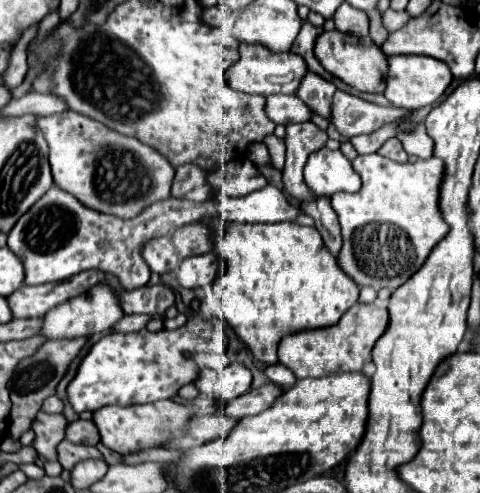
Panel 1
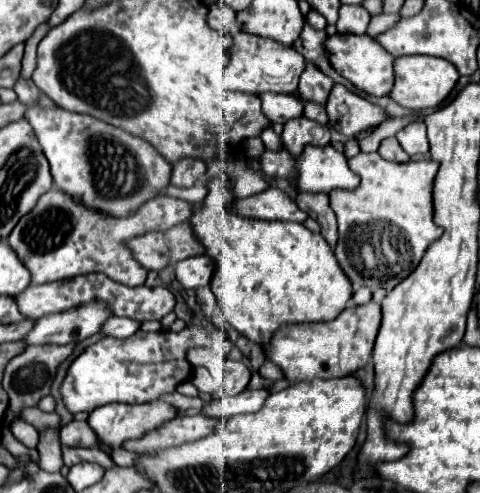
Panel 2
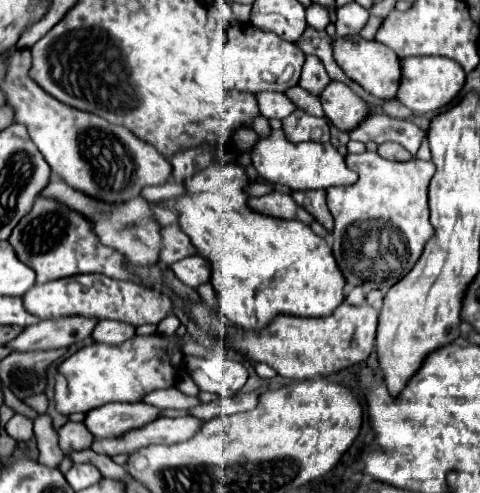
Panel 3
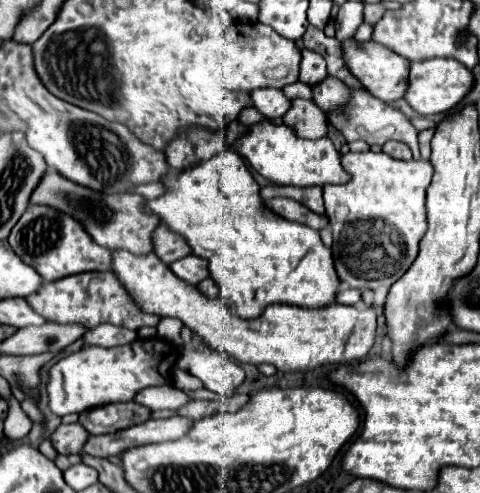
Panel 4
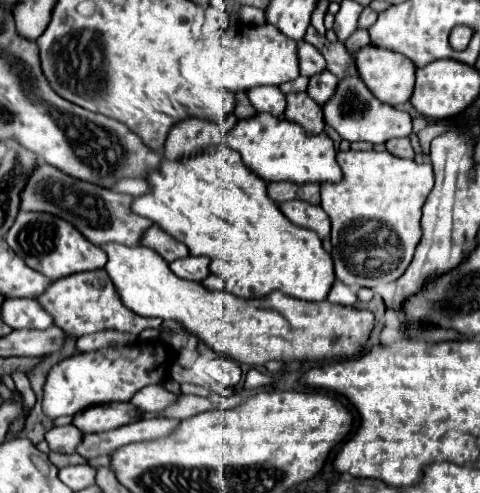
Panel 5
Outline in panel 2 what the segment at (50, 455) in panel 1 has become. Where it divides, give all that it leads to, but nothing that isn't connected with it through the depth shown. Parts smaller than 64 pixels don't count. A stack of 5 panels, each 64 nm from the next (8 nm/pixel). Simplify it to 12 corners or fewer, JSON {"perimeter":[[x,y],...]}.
{"perimeter":[[22,408],[22,418],[36,430],[54,426],[60,429],[60,418],[38,408]]}

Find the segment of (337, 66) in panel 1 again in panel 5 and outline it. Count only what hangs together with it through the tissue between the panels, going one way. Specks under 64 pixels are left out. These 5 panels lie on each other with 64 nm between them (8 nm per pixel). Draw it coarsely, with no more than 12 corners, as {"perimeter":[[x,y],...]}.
{"perimeter":[[368,44],[356,68],[370,92],[398,106],[412,98],[416,66]]}

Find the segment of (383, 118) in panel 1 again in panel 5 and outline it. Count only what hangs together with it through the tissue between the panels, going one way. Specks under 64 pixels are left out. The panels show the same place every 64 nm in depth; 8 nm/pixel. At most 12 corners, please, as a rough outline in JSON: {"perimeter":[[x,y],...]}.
{"perimeter":[[328,70],[310,78],[308,94],[324,104],[338,78]]}

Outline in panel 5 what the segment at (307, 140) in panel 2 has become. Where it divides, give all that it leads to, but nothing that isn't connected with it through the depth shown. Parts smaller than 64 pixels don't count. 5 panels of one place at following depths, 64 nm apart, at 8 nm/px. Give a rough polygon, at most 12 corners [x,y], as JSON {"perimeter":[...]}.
{"perimeter":[[308,92],[286,94],[284,116],[322,132],[322,106]]}

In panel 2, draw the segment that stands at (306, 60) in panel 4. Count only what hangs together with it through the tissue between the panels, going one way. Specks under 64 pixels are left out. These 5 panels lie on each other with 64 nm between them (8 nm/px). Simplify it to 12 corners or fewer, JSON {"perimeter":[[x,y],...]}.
{"perimeter":[[306,62],[298,92],[324,104],[334,82],[314,62]]}

